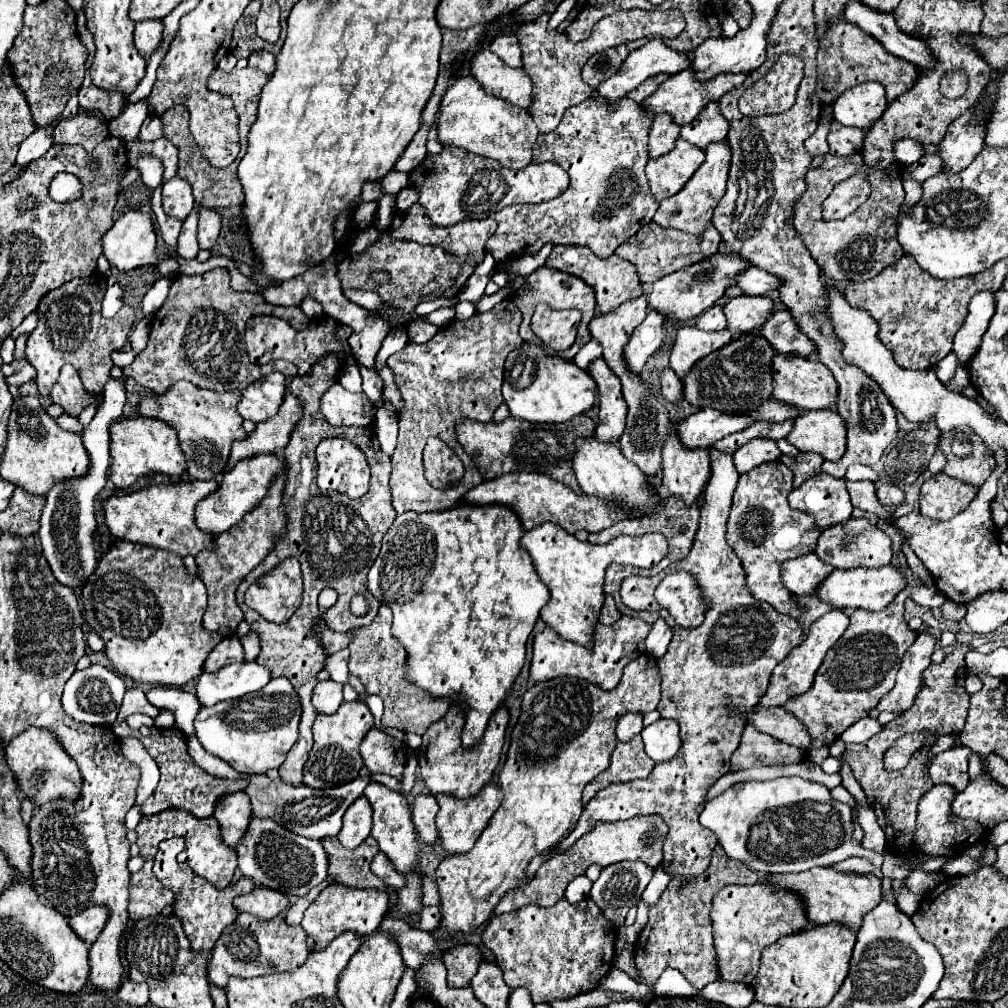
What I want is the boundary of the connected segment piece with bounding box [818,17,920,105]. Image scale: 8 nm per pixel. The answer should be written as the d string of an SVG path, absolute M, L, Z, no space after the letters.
M844 17L842 21L834 21L828 35L820 37L820 49L818 49L818 97L822 103L830 105L836 101L836 97L862 81L878 81L886 87L886 101L888 105L896 101L902 93L906 93L916 81L918 81L918 67L902 57L896 57L884 49L878 39L868 35L866 31L858 29L856 25L850 25Z

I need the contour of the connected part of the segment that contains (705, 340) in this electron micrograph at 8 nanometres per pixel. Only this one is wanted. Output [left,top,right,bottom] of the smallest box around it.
[670,327,732,377]

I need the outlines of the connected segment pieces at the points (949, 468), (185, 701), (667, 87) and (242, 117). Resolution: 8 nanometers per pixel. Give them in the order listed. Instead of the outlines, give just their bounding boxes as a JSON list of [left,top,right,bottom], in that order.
[[940,433,994,487],[148,687,202,737],[642,69,748,125],[206,69,268,157]]

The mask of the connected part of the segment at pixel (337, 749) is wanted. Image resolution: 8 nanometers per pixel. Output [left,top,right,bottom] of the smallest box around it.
[304,701,374,789]

